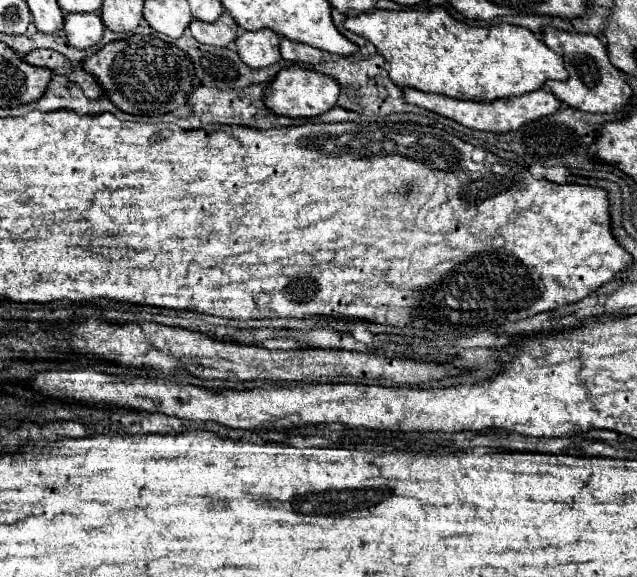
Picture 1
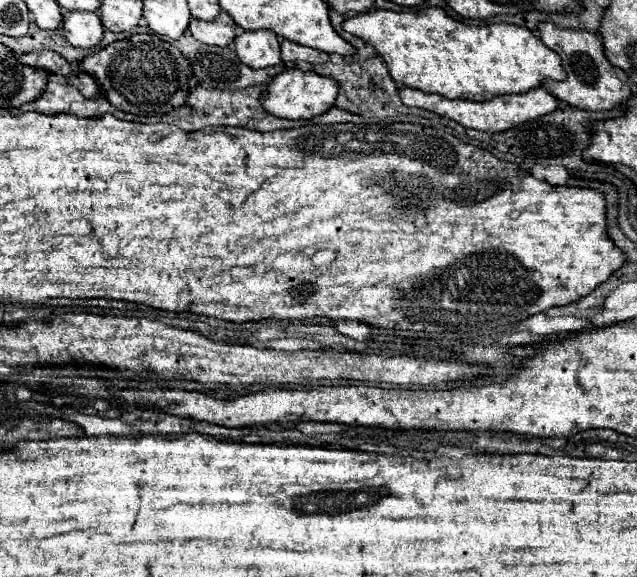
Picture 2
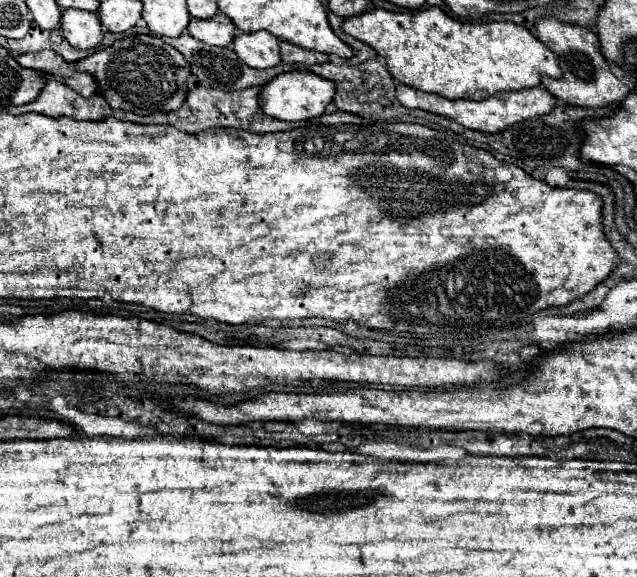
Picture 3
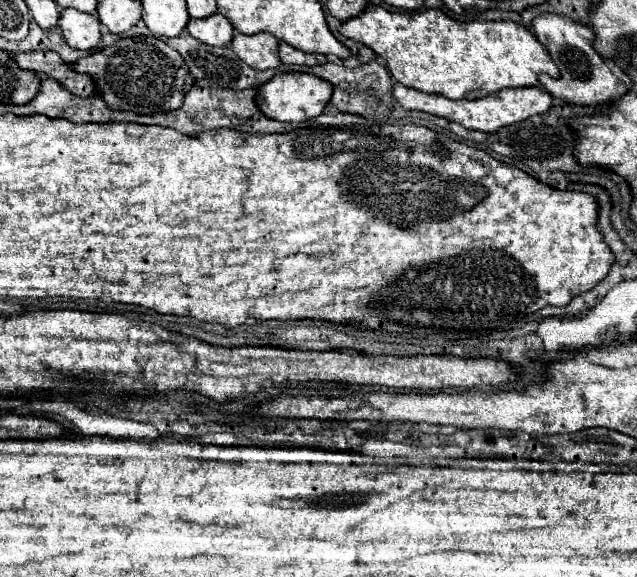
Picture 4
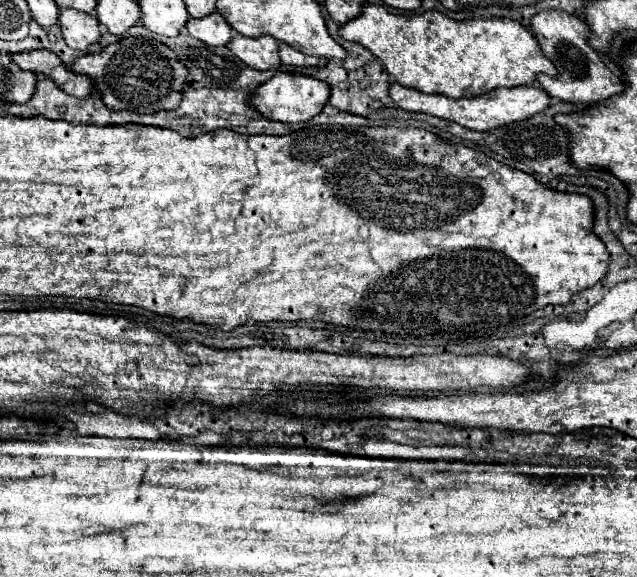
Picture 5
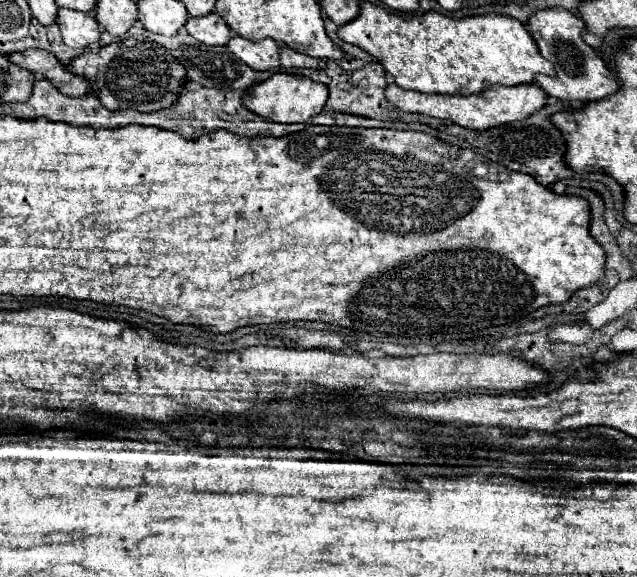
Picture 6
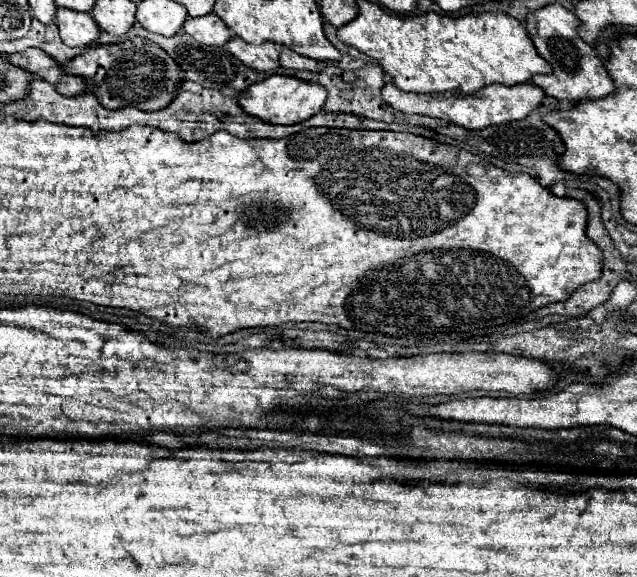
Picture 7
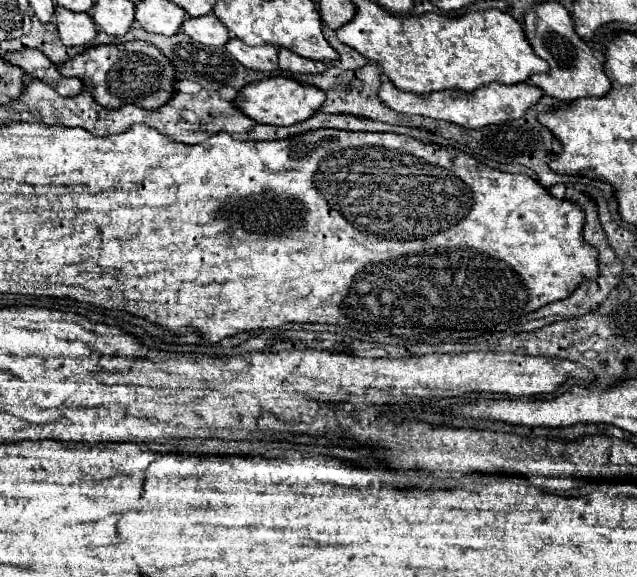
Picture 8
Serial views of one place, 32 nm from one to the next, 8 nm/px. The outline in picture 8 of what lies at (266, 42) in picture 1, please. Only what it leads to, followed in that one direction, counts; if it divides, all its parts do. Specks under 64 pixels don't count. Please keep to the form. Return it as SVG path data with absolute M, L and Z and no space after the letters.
M230 40L226 50L246 68L258 72L274 72L278 68L278 48L272 44L248 46L242 40Z

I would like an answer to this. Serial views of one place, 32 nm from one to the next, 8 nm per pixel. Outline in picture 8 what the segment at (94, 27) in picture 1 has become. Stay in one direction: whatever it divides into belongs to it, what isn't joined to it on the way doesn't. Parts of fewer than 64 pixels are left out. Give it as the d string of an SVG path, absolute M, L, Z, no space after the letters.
M58 6L54 12L54 24L66 46L86 46L96 38L96 28L88 14L76 14Z

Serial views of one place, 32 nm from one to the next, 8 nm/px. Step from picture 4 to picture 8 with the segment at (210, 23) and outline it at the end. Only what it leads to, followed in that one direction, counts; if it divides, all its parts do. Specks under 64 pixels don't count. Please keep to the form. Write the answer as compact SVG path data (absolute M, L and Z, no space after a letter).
M206 14L206 16L198 16L198 18L186 18L182 22L180 30L184 34L188 34L192 40L206 44L206 46L224 46L230 40L228 30L224 28L224 24L220 24L220 20L216 20L214 14Z

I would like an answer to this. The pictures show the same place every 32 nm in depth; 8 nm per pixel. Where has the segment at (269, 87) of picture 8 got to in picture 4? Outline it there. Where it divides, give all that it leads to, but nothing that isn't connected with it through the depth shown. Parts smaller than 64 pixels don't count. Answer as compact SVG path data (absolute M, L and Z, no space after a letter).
M284 72L284 74L276 74L272 80L262 84L256 92L254 102L262 110L262 114L272 120L304 122L314 116L320 116L324 106L330 100L330 96L332 96L332 88L328 88L328 84L324 84L324 80L320 80L312 74L304 74L304 72Z

